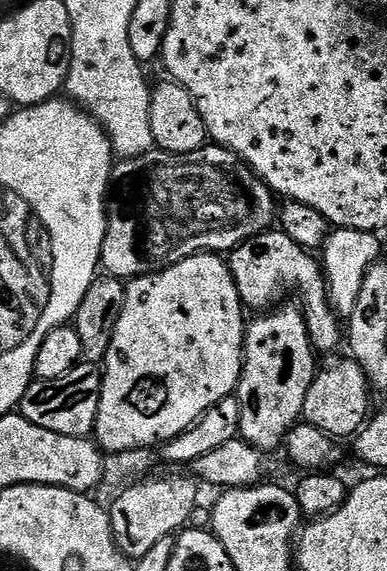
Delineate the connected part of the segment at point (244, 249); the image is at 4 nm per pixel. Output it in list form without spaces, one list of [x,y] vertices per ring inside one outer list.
[[[268,230],[232,248],[229,263],[244,309],[270,309],[280,299],[278,296],[287,291],[291,295],[288,297],[294,298],[303,309],[307,335],[311,337],[316,353],[323,354],[333,351],[338,344],[342,345],[345,332],[340,317],[331,307],[331,297],[327,295],[327,277],[323,275],[320,261],[311,256],[314,255],[308,249],[297,246],[297,242],[293,242],[293,238],[289,238],[282,230]]]

